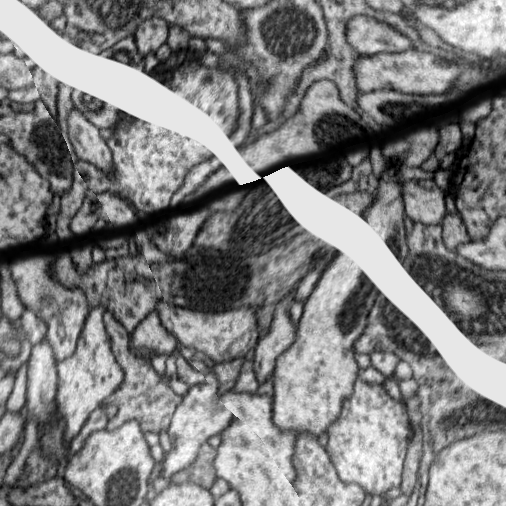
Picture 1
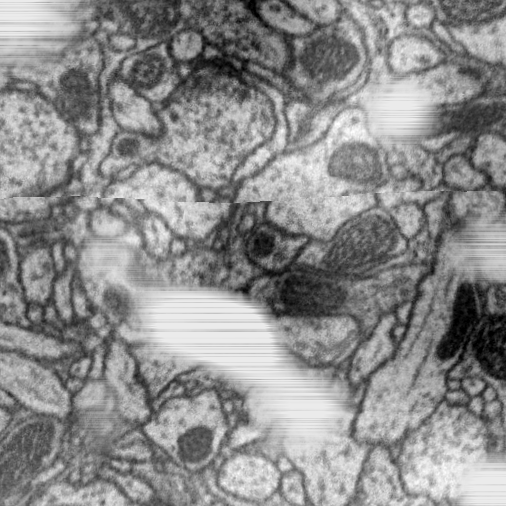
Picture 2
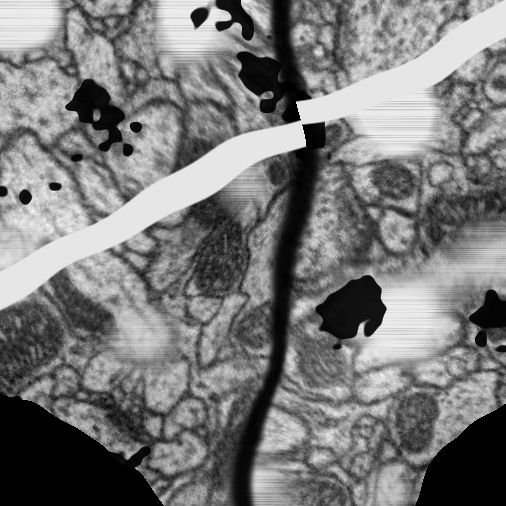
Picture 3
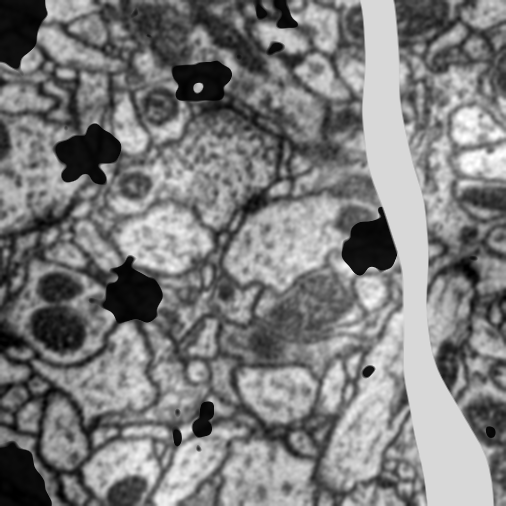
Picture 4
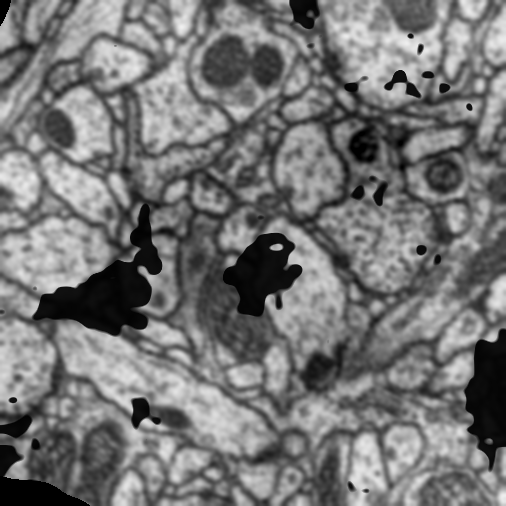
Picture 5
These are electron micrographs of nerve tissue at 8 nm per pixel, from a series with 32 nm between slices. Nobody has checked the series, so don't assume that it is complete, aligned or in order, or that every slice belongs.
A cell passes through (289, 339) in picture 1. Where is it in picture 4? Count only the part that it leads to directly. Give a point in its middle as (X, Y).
(329, 406)

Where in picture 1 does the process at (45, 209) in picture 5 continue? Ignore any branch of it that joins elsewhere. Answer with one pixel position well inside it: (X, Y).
(200, 472)

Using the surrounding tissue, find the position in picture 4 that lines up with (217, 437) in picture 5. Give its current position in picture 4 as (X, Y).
(459, 314)

